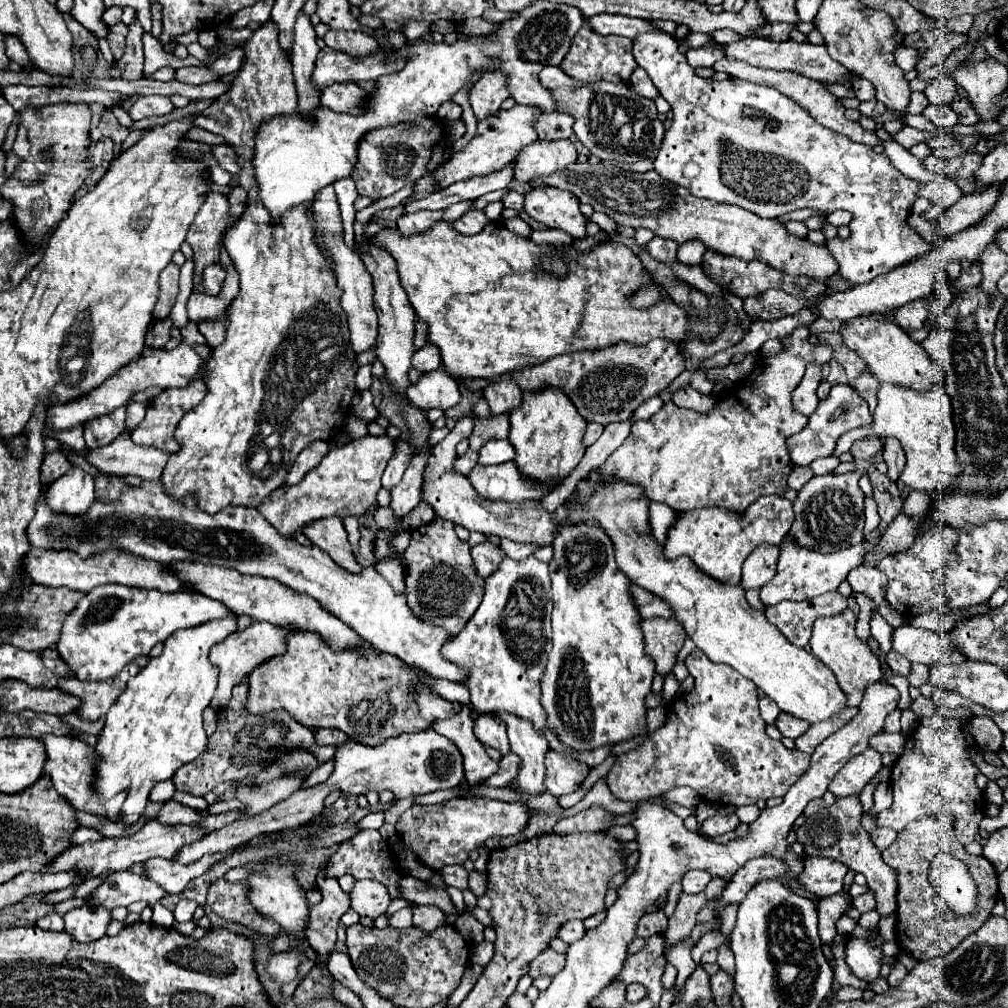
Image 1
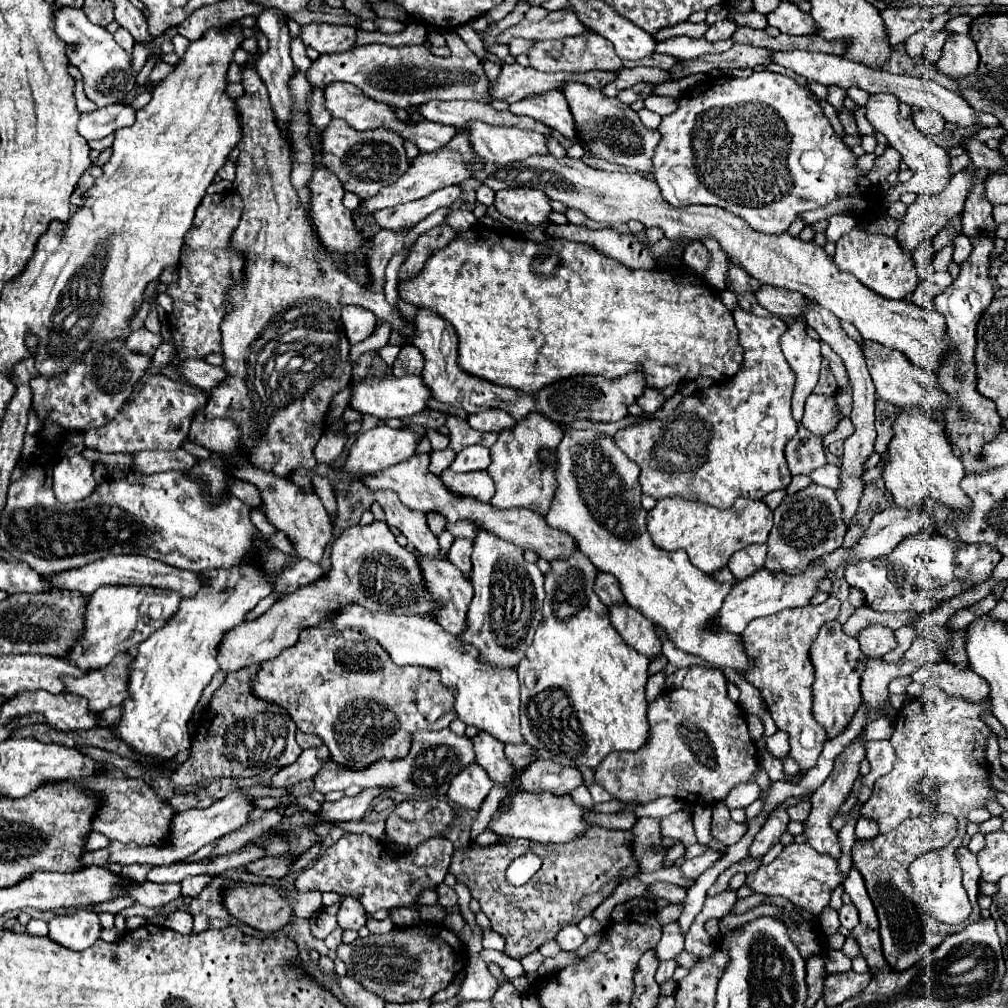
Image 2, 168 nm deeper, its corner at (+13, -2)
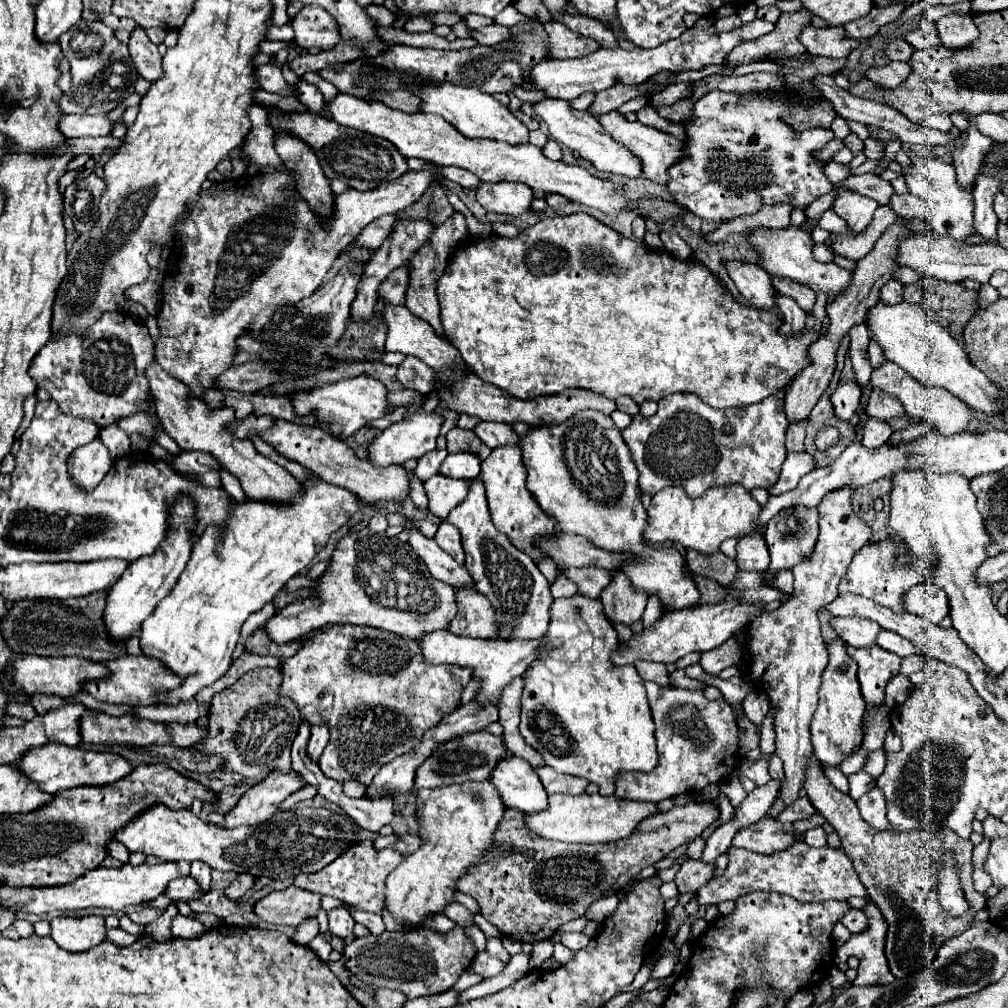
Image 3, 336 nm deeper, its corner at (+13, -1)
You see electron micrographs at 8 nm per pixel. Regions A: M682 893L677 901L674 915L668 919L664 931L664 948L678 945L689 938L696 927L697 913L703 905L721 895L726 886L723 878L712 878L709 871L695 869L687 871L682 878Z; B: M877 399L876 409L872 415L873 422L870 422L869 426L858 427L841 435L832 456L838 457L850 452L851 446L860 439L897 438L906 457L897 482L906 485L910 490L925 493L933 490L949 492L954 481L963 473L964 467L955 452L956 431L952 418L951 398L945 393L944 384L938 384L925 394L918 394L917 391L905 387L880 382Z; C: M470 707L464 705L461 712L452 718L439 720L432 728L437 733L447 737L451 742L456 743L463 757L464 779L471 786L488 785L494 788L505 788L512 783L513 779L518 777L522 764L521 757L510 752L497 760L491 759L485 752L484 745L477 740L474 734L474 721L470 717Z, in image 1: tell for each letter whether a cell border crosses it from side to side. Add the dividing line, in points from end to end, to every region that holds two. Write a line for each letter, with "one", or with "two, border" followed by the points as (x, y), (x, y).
A: two, border (712, 878), (700, 892), (682, 893)
B: one
C: two, border (498, 759), (496, 772), (484, 784)

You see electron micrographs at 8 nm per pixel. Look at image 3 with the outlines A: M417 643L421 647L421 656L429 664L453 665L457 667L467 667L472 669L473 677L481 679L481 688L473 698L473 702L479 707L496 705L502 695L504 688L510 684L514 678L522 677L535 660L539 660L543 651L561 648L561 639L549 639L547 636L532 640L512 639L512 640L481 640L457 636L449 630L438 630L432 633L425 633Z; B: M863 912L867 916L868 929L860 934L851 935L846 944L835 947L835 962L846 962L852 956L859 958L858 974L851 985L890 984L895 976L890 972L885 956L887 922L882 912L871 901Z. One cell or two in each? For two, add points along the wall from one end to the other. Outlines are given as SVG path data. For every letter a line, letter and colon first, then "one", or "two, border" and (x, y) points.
A: one
B: one

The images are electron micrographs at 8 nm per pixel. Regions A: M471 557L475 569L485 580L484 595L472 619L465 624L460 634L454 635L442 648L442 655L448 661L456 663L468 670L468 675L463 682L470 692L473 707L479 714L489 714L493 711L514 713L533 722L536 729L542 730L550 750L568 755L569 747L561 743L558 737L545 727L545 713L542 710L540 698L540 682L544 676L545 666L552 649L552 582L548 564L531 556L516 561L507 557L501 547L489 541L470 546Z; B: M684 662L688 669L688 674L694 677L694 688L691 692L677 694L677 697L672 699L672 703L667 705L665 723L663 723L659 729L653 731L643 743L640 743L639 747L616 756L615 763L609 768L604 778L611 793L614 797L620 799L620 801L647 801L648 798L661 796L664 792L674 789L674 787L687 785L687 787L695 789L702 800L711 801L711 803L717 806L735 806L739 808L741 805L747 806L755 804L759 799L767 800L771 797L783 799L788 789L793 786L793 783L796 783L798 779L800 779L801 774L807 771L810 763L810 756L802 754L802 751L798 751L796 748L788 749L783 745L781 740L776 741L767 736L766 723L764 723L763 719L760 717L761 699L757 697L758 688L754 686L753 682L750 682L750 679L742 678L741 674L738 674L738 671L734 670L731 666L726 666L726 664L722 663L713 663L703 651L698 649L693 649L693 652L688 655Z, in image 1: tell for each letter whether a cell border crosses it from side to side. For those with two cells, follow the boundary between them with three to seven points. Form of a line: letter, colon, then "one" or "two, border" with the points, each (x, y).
A: two, border (506, 556), (497, 564), (494, 571), (484, 579)
B: one

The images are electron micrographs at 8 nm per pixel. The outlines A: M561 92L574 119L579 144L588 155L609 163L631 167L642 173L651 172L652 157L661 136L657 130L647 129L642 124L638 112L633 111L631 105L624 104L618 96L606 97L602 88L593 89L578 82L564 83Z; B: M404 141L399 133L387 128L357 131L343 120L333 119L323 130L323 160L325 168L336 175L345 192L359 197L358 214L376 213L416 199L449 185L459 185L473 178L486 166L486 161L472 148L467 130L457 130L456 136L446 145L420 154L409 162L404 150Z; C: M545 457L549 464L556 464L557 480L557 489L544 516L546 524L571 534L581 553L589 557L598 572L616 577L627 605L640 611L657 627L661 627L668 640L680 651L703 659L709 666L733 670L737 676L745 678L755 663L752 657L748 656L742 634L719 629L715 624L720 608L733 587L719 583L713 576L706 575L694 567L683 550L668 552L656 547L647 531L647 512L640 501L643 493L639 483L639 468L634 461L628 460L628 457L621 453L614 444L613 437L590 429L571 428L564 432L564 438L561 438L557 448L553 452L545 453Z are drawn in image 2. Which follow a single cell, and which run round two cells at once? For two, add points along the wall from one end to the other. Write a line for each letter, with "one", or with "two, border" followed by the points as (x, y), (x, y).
A: one
B: two, border (411, 162), (391, 184), (382, 187), (373, 196), (360, 201)
C: one

